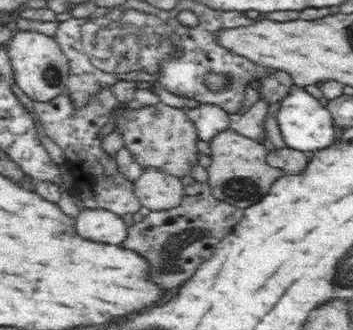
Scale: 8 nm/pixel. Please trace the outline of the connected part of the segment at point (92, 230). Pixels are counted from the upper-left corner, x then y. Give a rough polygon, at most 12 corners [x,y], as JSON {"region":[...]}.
{"region":[[106,208],[81,209],[75,220],[86,239],[121,244],[126,221]]}

